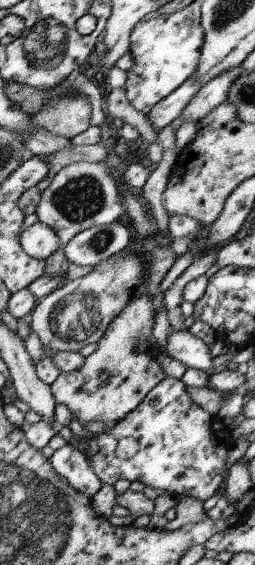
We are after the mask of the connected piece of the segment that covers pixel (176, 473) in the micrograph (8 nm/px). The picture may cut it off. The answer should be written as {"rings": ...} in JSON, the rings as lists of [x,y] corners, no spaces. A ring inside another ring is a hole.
{"rings":[[[165,376],[133,410],[107,427],[94,437],[73,435],[74,442],[85,443],[81,454],[101,484],[113,485],[119,479],[136,480],[176,498],[195,498],[201,503],[217,490],[224,490],[230,428],[196,405],[179,379]],[[121,438],[133,438],[137,442],[137,452],[131,458],[122,460],[115,456],[115,448]]]}

